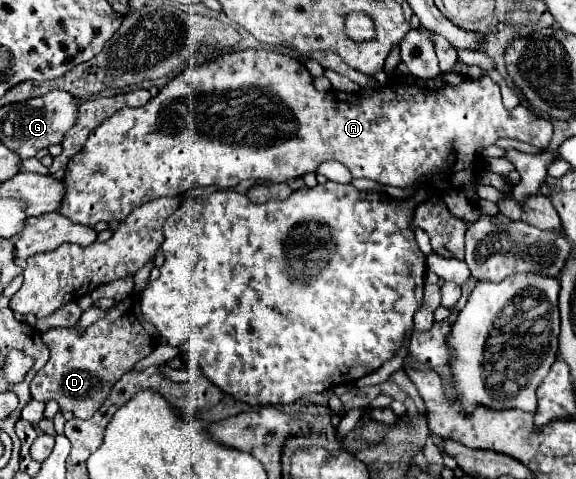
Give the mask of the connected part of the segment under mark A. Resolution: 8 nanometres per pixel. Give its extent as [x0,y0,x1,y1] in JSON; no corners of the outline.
[58,48,552,226]

